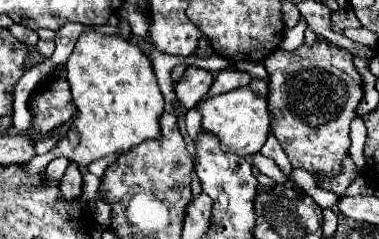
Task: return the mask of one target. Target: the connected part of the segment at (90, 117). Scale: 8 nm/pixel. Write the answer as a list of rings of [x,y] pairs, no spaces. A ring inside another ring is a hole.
[[[82,33],[72,55],[68,57],[66,73],[78,115],[66,133],[66,141],[62,139],[54,149],[32,157],[32,161],[24,165],[30,169],[28,173],[42,171],[56,157],[66,157],[78,163],[80,171],[86,171],[96,159],[128,153],[142,141],[158,139],[164,97],[156,83],[152,63],[140,47],[118,35]]]

